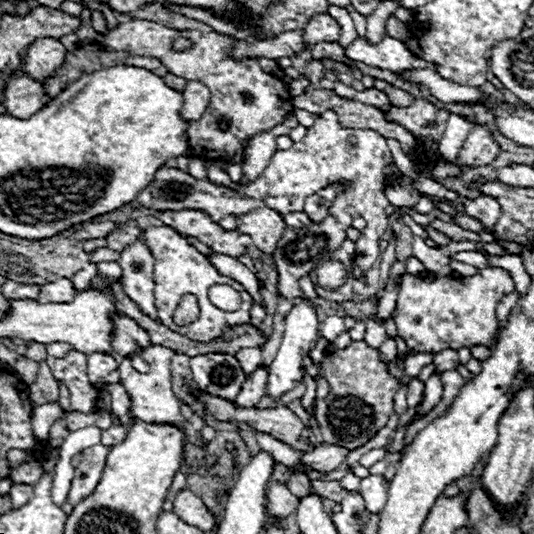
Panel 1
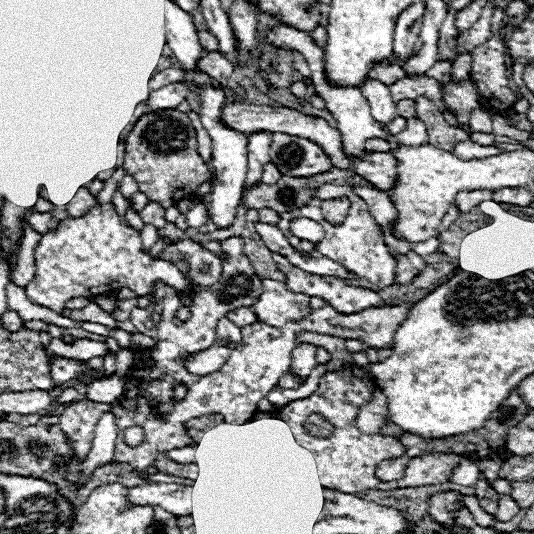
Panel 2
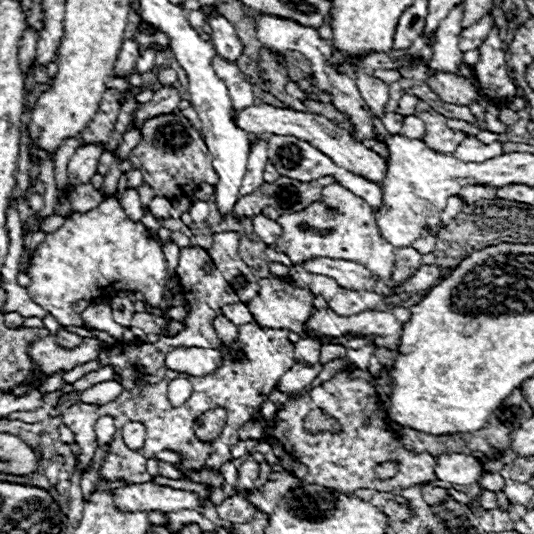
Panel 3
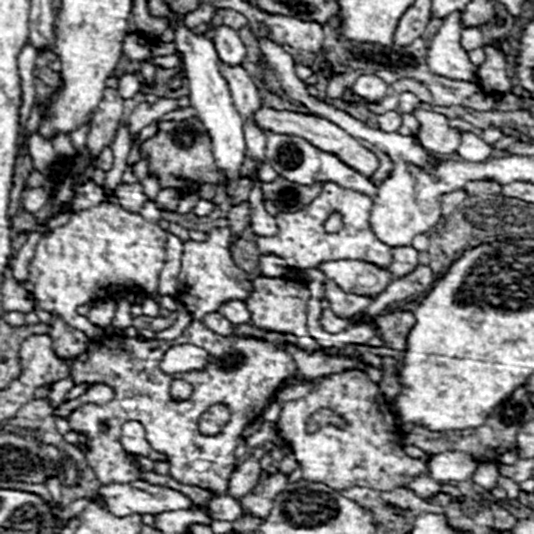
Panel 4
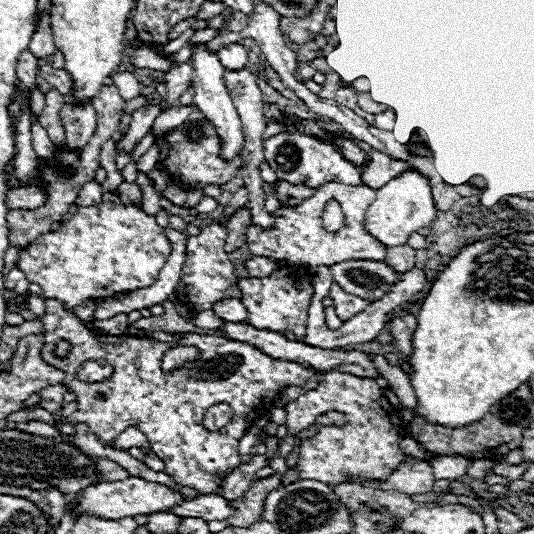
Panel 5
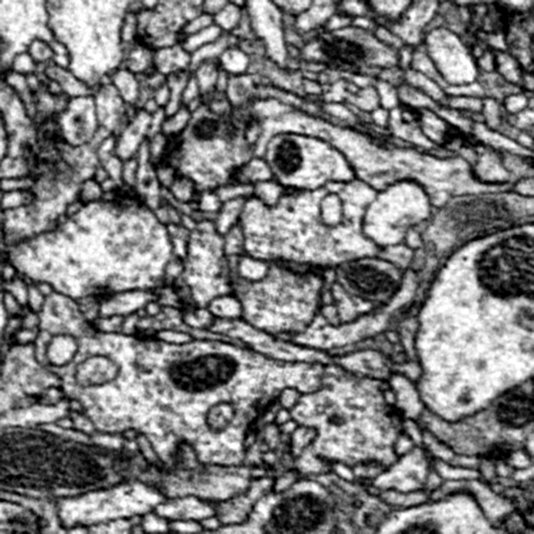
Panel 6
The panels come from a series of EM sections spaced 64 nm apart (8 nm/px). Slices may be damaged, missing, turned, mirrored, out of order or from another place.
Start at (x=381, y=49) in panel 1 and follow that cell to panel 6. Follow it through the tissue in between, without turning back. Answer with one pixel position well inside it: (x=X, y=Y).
(x=133, y=498)

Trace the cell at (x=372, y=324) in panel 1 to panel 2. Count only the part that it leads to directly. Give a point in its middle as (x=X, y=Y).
(x=154, y=213)

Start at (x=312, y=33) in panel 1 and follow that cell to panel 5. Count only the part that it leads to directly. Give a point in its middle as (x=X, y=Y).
(x=206, y=507)

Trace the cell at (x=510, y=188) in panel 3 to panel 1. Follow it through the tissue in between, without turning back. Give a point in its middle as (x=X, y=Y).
(x=22, y=291)

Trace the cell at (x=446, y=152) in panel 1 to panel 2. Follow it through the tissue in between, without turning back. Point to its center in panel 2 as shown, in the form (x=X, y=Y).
(x=106, y=431)

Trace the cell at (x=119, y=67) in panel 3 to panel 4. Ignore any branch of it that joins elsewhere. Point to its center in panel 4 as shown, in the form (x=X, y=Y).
(x=136, y=48)

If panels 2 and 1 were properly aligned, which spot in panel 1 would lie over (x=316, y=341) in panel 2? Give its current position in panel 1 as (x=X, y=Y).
(x=232, y=185)

